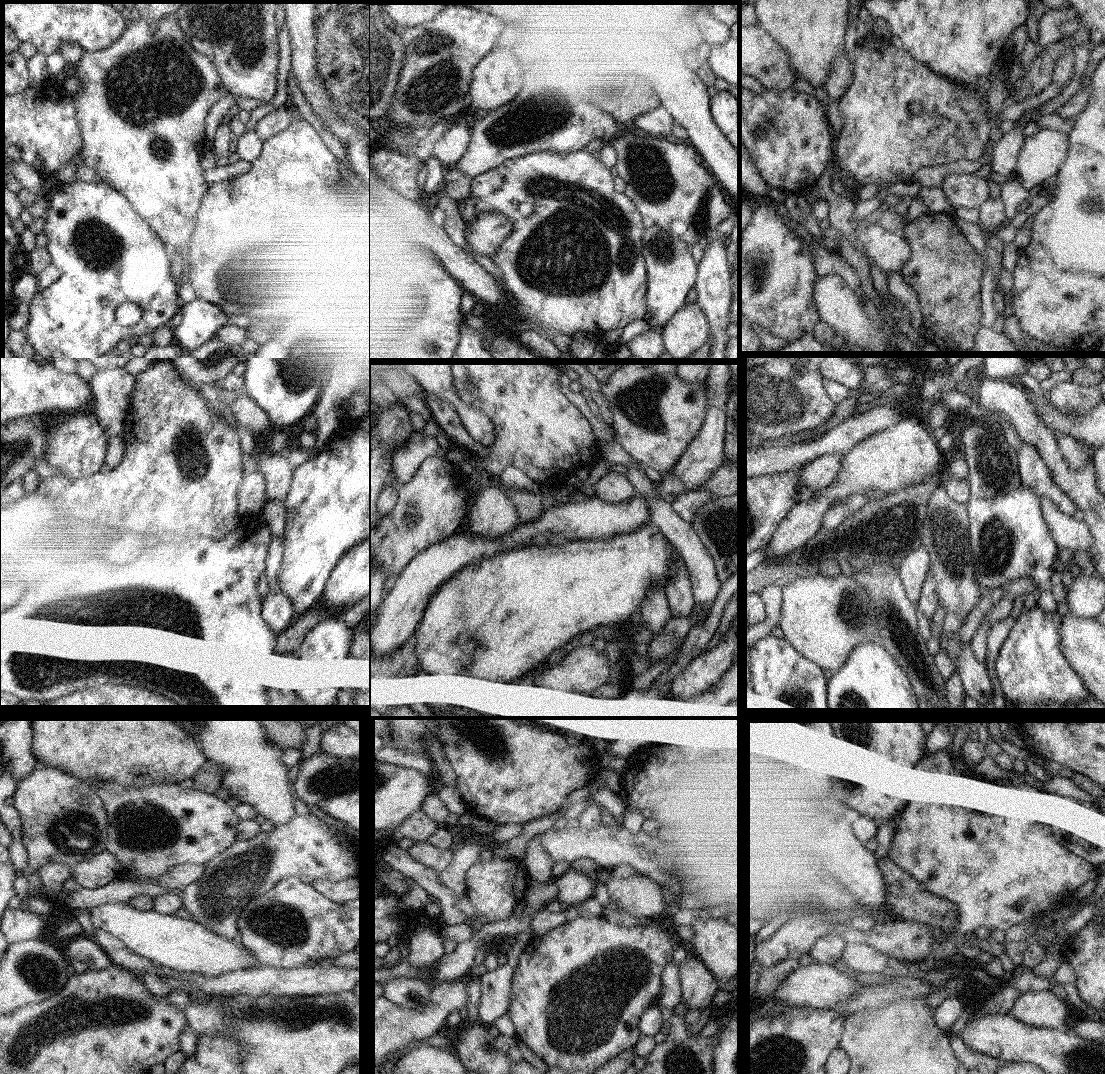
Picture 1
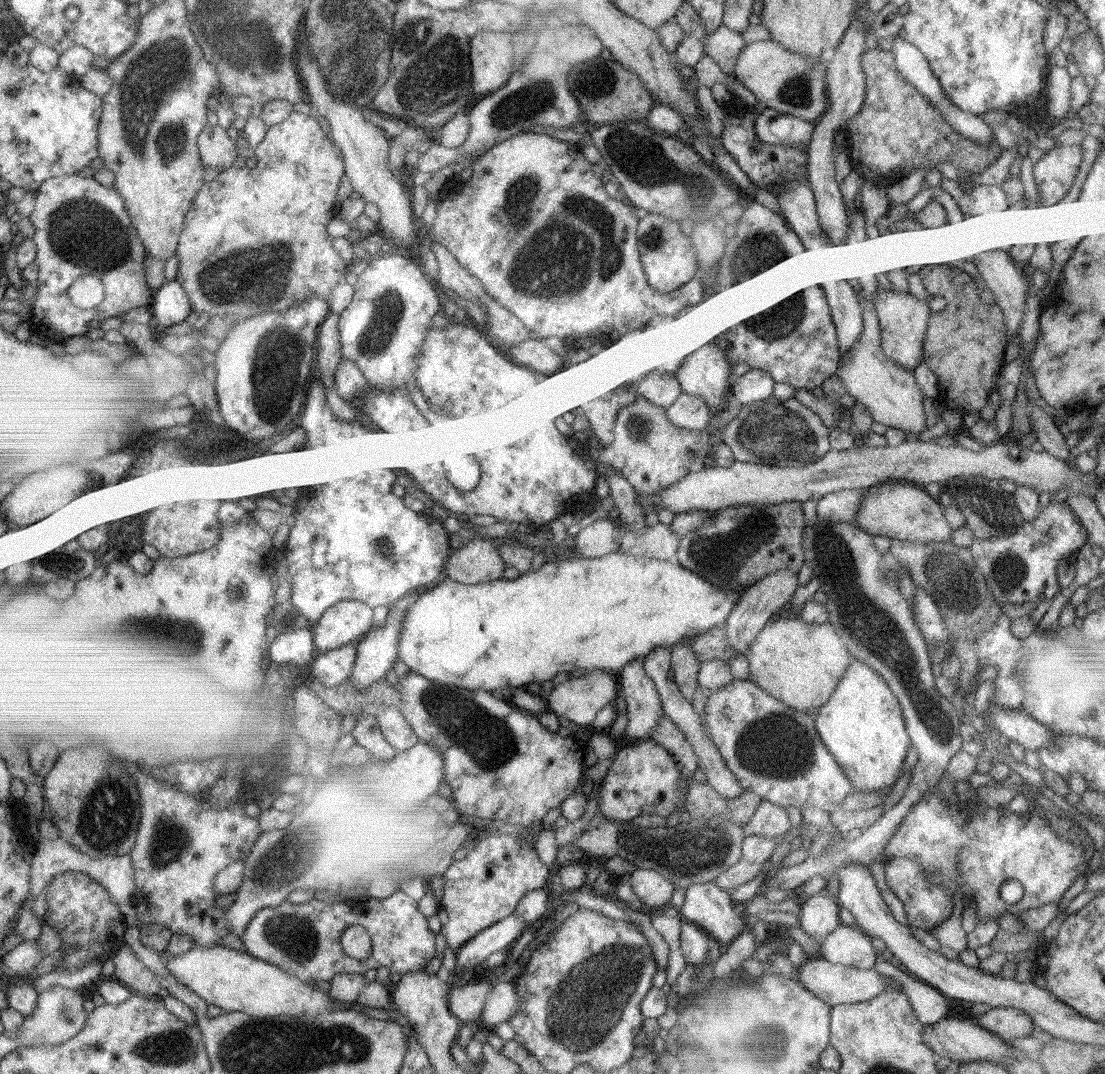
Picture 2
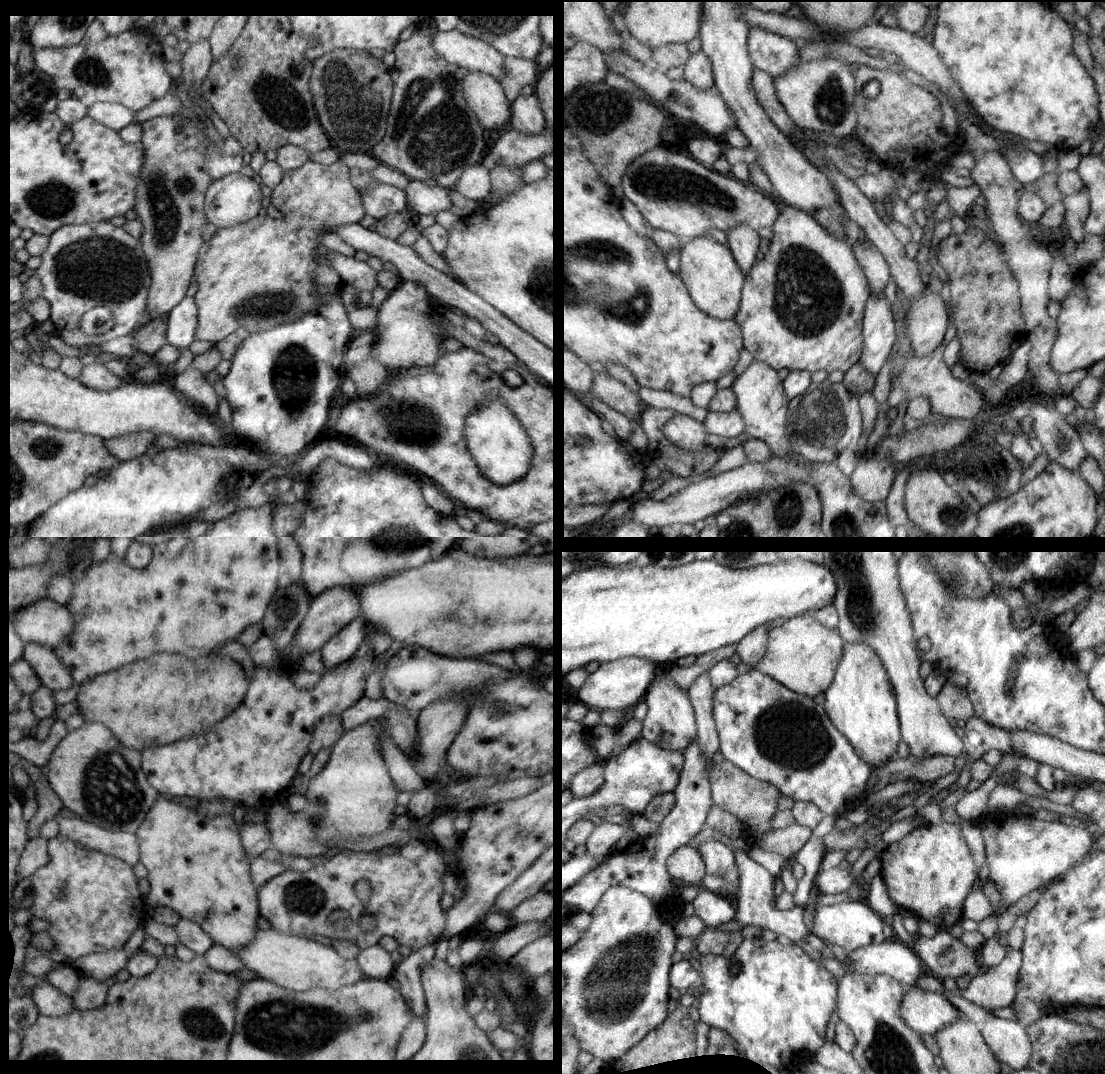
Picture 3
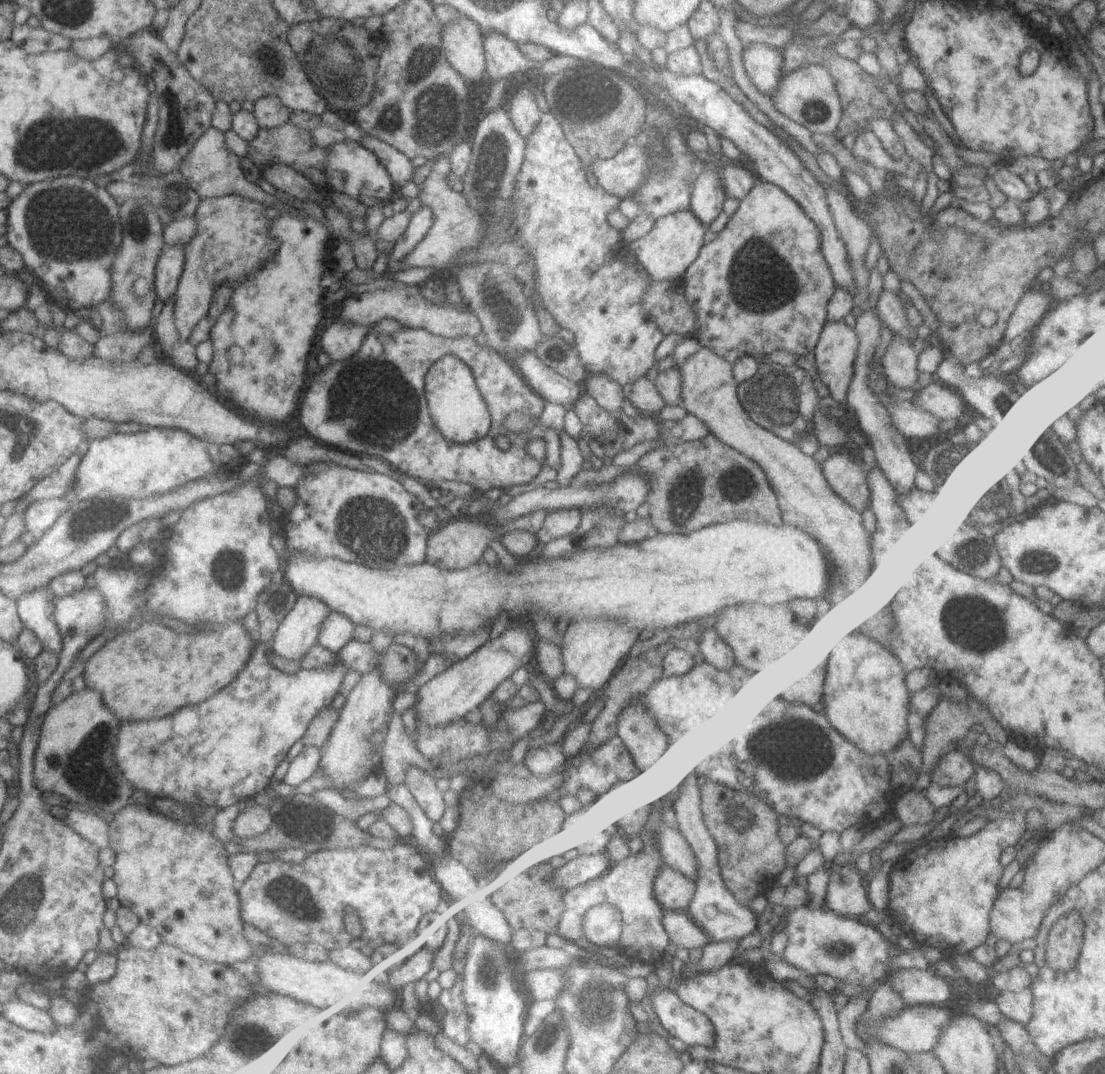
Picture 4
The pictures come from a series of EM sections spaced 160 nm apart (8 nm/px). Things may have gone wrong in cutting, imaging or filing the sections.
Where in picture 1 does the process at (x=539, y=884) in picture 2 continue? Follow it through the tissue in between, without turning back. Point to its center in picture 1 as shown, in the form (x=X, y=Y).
(x=494, y=889)

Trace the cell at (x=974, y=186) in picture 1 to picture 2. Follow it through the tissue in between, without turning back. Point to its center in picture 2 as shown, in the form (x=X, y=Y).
(x=984, y=202)

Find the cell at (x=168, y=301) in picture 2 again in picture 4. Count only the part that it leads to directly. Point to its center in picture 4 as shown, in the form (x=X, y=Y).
(x=171, y=267)

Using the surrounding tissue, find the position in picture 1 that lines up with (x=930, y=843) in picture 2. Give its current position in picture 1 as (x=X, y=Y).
(x=941, y=849)

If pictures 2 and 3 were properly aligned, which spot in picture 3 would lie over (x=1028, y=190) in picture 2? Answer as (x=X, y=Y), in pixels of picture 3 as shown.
(x=1059, y=196)

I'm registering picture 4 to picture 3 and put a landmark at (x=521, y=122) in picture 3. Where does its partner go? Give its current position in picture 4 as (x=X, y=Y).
(x=518, y=95)

